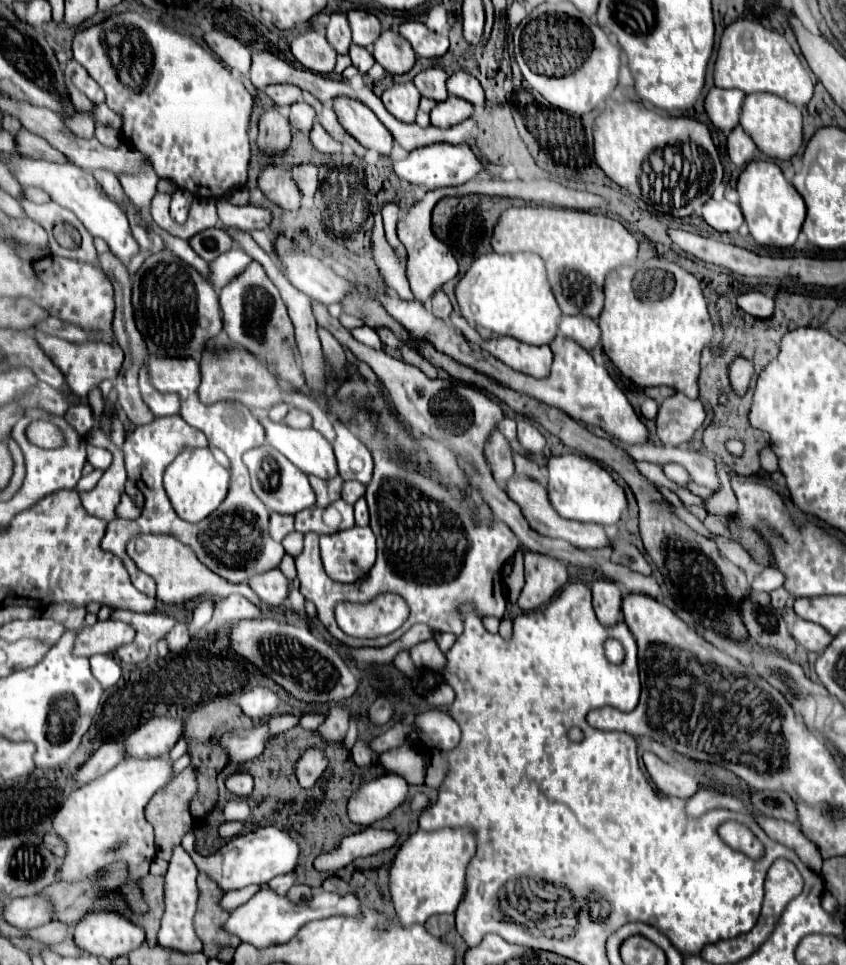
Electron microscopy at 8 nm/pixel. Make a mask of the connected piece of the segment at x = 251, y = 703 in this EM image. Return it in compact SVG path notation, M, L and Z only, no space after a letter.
M254 688L252 692L246 692L238 698L236 702L242 712L252 718L252 720L264 720L268 716L272 716L272 712L278 710L278 696L272 692L272 690L266 690L266 688Z

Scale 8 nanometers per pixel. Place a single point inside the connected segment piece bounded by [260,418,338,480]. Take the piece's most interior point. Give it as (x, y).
(309, 450)

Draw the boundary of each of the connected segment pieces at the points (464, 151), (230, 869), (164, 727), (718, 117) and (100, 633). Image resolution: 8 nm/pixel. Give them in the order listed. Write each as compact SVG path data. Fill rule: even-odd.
M432 144L426 148L416 148L404 160L394 162L392 166L394 166L394 172L402 180L410 184L418 184L418 186L428 186L428 188L460 186L484 170L482 160L478 160L478 156L472 152L468 144L456 144L456 146L454 144Z
M264 826L254 832L232 838L226 846L222 846L218 852L214 852L210 856L202 856L202 854L194 852L192 858L194 858L194 864L198 866L198 870L204 872L206 876L210 876L222 892L230 892L230 890L250 886L250 884L262 886L278 874L292 872L296 866L296 860L298 860L298 846L280 828Z
M152 718L126 738L126 742L124 742L126 758L164 756L182 738L182 734L184 734L182 720Z
M710 88L710 92L704 98L704 110L710 118L710 122L728 134L740 118L740 108L746 94L742 90L722 90L722 88Z
M114 620L96 622L94 626L84 626L78 630L78 638L74 640L74 654L86 656L86 658L94 654L112 654L118 646L128 644L132 638L134 638L134 630L124 622L114 622Z

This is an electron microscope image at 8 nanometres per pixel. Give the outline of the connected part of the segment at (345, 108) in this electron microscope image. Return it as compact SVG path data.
M334 98L334 112L342 128L362 146L390 156L394 138L366 104L356 102L354 98Z

